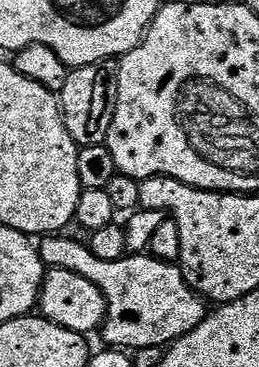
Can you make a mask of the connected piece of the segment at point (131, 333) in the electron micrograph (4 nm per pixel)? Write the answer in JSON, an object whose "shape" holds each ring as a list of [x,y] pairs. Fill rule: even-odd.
{"shape":[[[48,234],[42,237],[38,245],[39,257],[48,269],[64,268],[73,270],[73,274],[81,274],[81,278],[89,278],[107,303],[107,319],[104,320],[101,329],[104,345],[115,350],[136,350],[143,347],[170,346],[185,334],[197,330],[201,322],[209,314],[208,305],[199,293],[194,292],[187,285],[187,279],[183,276],[183,269],[174,263],[165,260],[156,260],[150,254],[128,254],[117,262],[101,262],[97,254],[93,254],[86,243],[79,240],[70,240],[67,234]]]}

